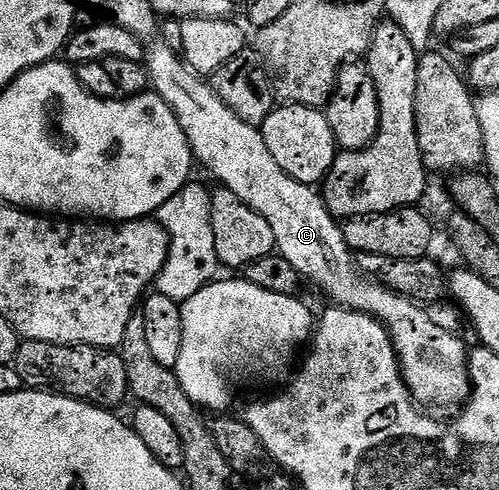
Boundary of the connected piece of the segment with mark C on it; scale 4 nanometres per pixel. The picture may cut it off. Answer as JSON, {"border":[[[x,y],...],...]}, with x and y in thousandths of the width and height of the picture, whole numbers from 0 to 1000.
{"border":[[[325,82],[313,86],[297,84],[291,94],[291,133],[295,139],[295,157],[299,161],[299,176],[309,190],[323,196],[323,204],[331,204],[331,212],[339,212],[339,220],[347,229],[347,237],[355,237],[355,253],[363,253],[363,261],[371,269],[375,290],[383,298],[383,310],[393,333],[399,331],[433,363],[437,378],[445,386],[467,392],[467,400],[475,400],[475,408],[491,408],[491,416],[499,416],[499,424],[507,424],[507,433],[515,433],[523,441],[531,441],[531,449],[539,449],[541,461],[547,465],[547,490],[551,492],[551,506],[571,531],[579,531],[579,539],[587,539],[587,547],[599,557],[601,569],[627,576],[641,584],[651,598],[665,610],[661,612],[669,622],[689,624],[693,633],[713,633],[725,641],[749,641],[770,665],[776,667],[776,682],[784,690],[784,700],[792,704],[792,722],[800,731],[800,761],[808,767],[808,782],[814,784],[816,796],[824,810],[832,814],[834,822],[848,833],[864,833],[856,829],[912,829],[920,833],[934,822],[944,808],[944,749],[940,745],[940,706],[934,706],[916,684],[904,673],[894,673],[888,665],[878,665],[860,643],[854,641],[850,627],[836,616],[822,616],[820,610],[804,606],[802,600],[790,600],[780,588],[772,588],[760,576],[745,576],[733,559],[723,557],[715,541],[713,529],[707,524],[707,512],[691,498],[691,482],[687,480],[685,459],[659,433],[659,424],[647,414],[647,398],[629,380],[613,380],[595,367],[587,367],[587,359],[579,359],[563,343],[563,335],[555,335],[555,327],[547,327],[547,318],[539,318],[539,302],[531,302],[531,286],[527,284],[527,267],[521,259],[501,257],[491,245],[475,239],[467,227],[445,208],[437,196],[427,188],[421,165],[409,163],[401,153],[385,147],[375,129],[367,124],[365,116],[347,100],[339,98],[339,90]]]}

